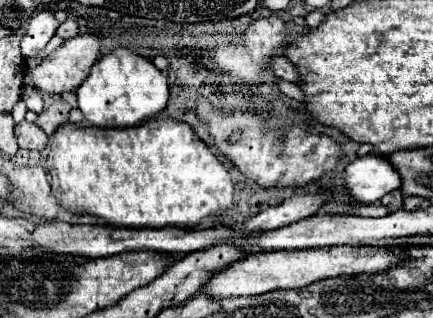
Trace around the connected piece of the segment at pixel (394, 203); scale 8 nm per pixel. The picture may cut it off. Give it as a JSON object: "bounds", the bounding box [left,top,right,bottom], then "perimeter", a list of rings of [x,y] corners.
{"bounds":[380,190,402,212],"perimeter":[[[392,190],[390,194],[386,194],[380,202],[384,204],[384,206],[388,206],[392,212],[396,212],[396,210],[400,210],[402,208],[402,192],[400,190]]]}

